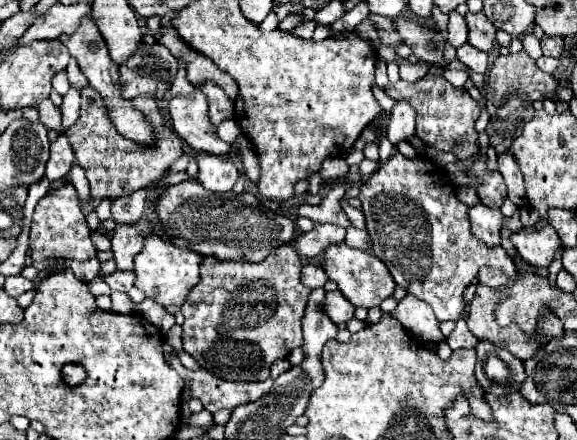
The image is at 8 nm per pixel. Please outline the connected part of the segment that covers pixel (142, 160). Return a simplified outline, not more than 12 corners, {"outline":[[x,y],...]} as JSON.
{"outline":[[81,90],[65,132],[93,204],[163,178],[185,154],[155,98],[133,98],[153,144],[117,134],[101,94]]}

